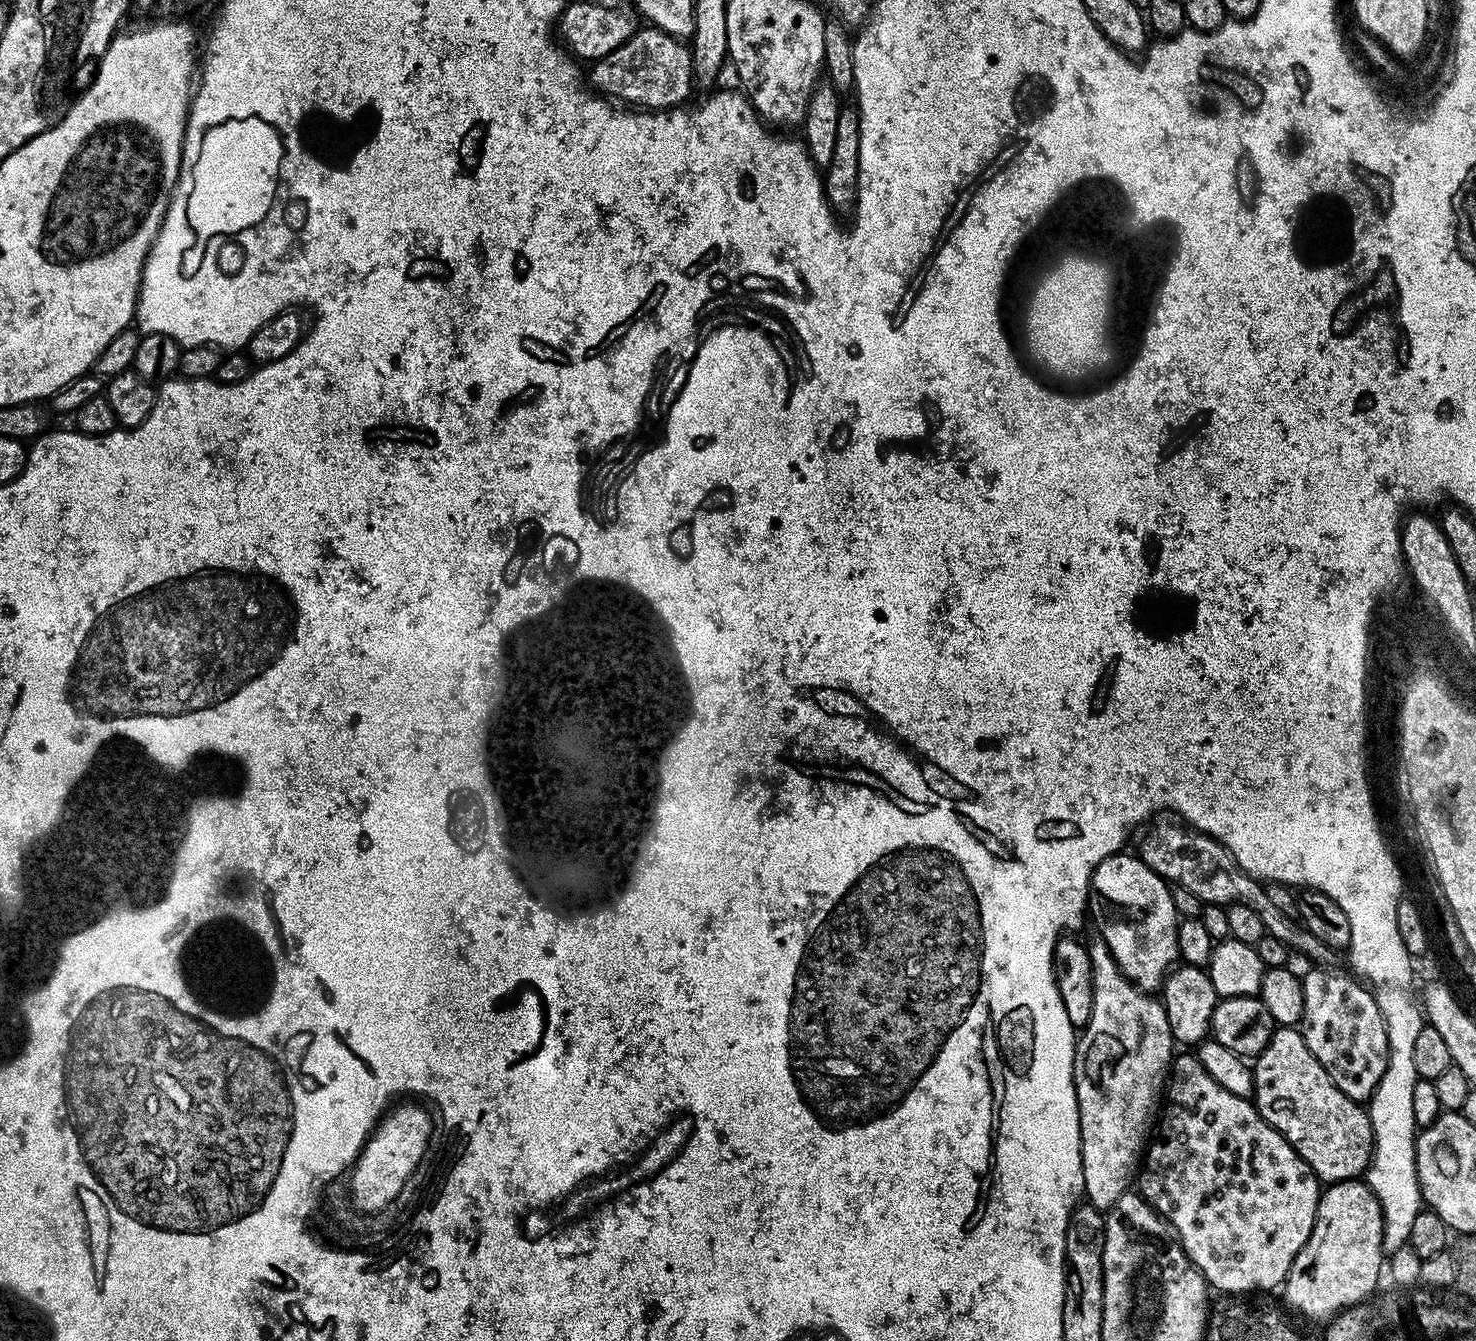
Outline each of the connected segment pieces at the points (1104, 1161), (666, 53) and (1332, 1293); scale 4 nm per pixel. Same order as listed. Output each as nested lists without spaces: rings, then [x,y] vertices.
[[[1099,938],[1093,940],[1093,944],[1089,943],[1087,949],[1092,963],[1094,1010],[1090,1010],[1090,1022],[1079,1033],[1076,1041],[1072,1077],[1080,1119],[1083,1195],[1087,1203],[1093,1204],[1095,1208],[1107,1210],[1114,1206],[1114,1202],[1118,1202],[1118,1198],[1122,1198],[1122,1194],[1126,1194],[1133,1187],[1142,1167],[1150,1137],[1154,1132],[1158,1105],[1161,1103],[1162,1093],[1170,1075],[1174,1059],[1174,1051],[1172,1052],[1174,1041],[1163,1003],[1155,995],[1144,992],[1137,984],[1132,984],[1126,979],[1118,962],[1114,962],[1104,940]]]
[[[641,27],[633,32],[629,40],[622,46],[618,46],[618,50],[610,50],[610,54],[606,54],[602,59],[595,61],[591,68],[590,84],[597,93],[603,94],[608,98],[615,98],[617,101],[625,100],[628,103],[625,105],[635,106],[640,110],[667,110],[674,108],[683,105],[687,101],[684,99],[691,92],[694,92],[691,47],[683,39],[666,34],[660,28]]]
[[[1360,1178],[1327,1185],[1320,1193],[1316,1221],[1310,1230],[1310,1238],[1306,1238],[1306,1246],[1298,1250],[1288,1277],[1284,1279],[1284,1300],[1298,1315],[1305,1316],[1308,1320],[1331,1321],[1355,1304],[1365,1303],[1373,1295],[1371,1292],[1380,1280],[1380,1267],[1383,1269],[1385,1264],[1384,1215],[1372,1189]]]

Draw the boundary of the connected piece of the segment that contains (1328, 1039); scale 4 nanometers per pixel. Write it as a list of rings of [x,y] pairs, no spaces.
[[[1312,968],[1310,970],[1312,971],[1306,974],[1303,973],[1303,976],[1301,977],[1303,982],[1303,1018],[1300,1023],[1300,1031],[1303,1034],[1303,1040],[1306,1042],[1306,1046],[1309,1046],[1310,1052],[1318,1058],[1323,1068],[1330,1074],[1330,1078],[1334,1084],[1338,1086],[1347,1097],[1359,1104],[1366,1102],[1371,1099],[1378,1082],[1388,1069],[1389,1036],[1386,1034],[1384,1019],[1381,1017],[1379,1001],[1377,1000],[1377,997],[1353,975],[1349,974],[1348,976],[1342,972],[1336,972],[1334,971],[1334,968]]]

